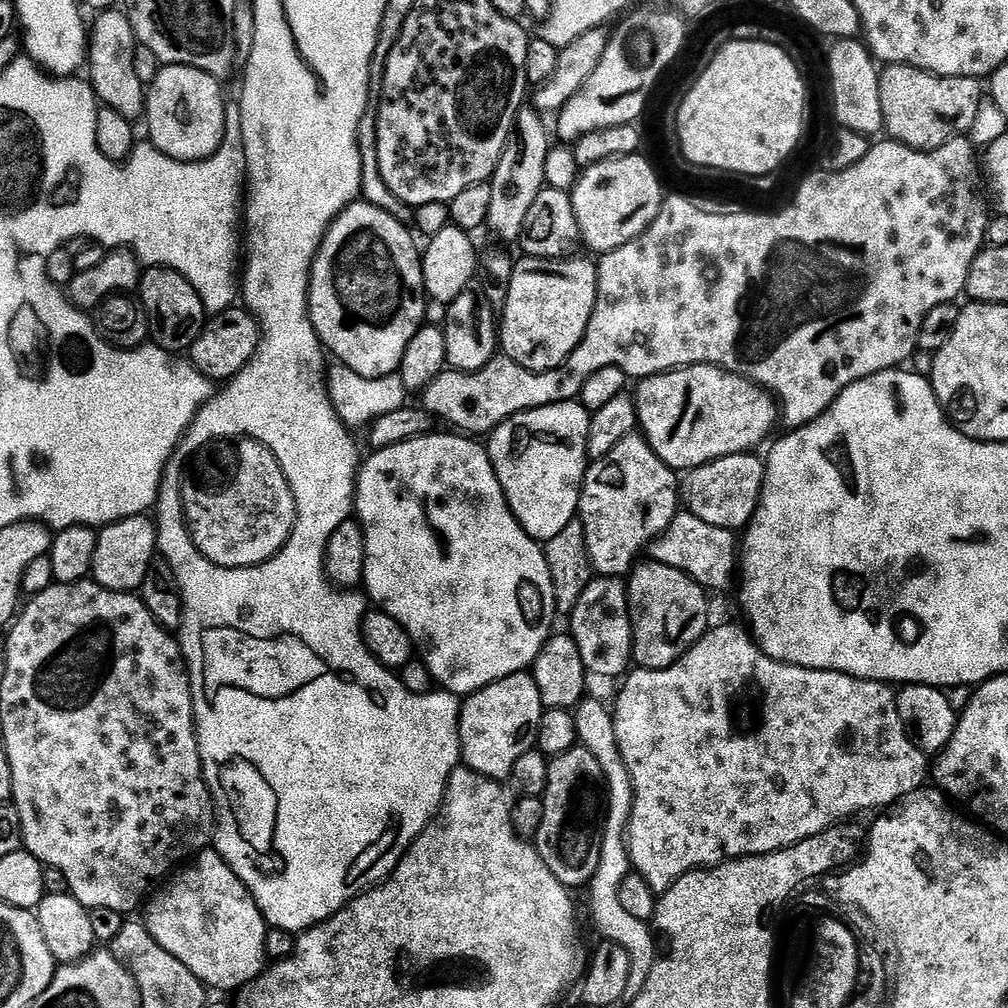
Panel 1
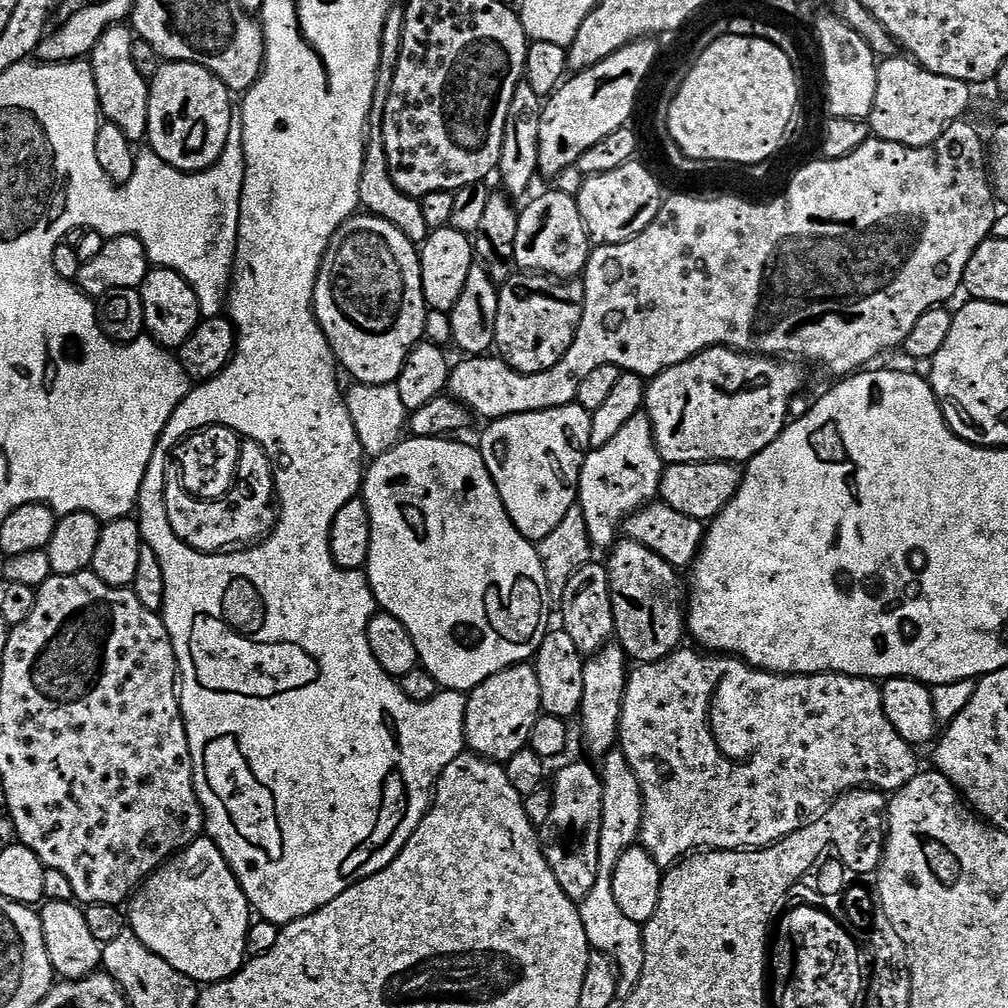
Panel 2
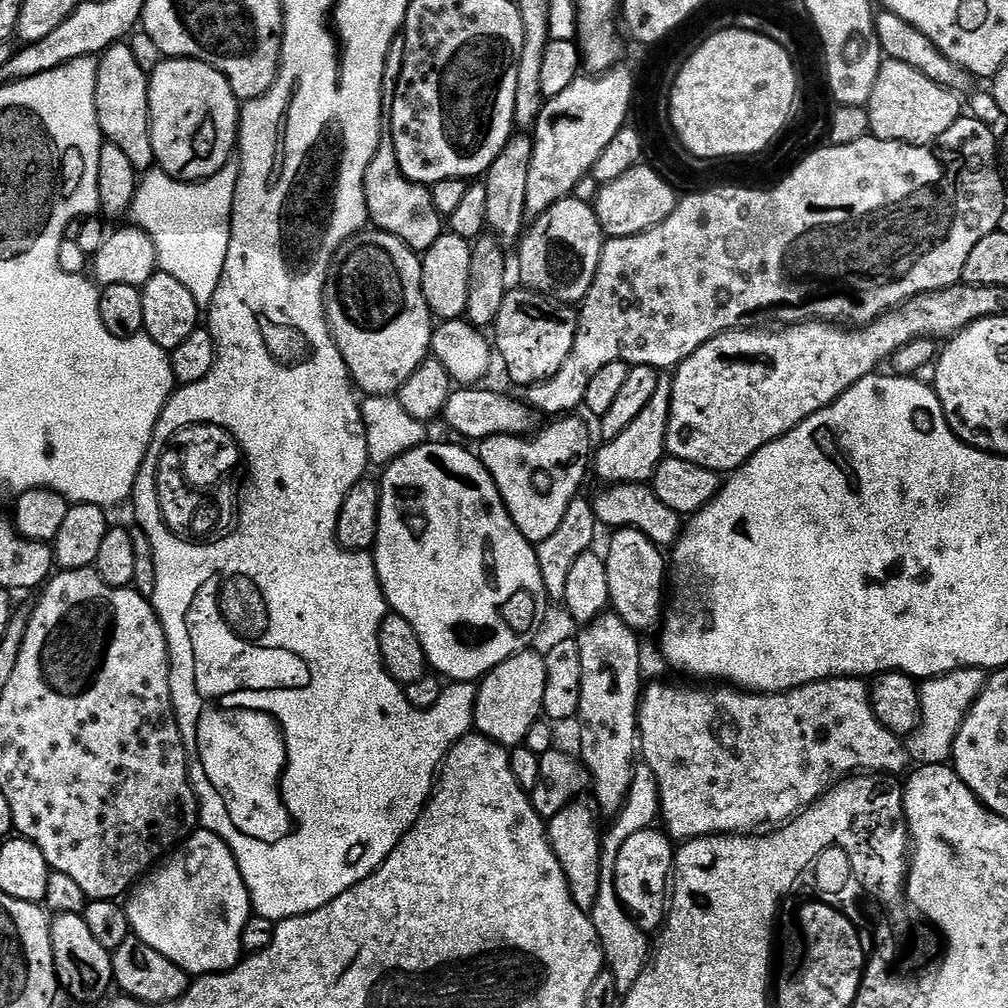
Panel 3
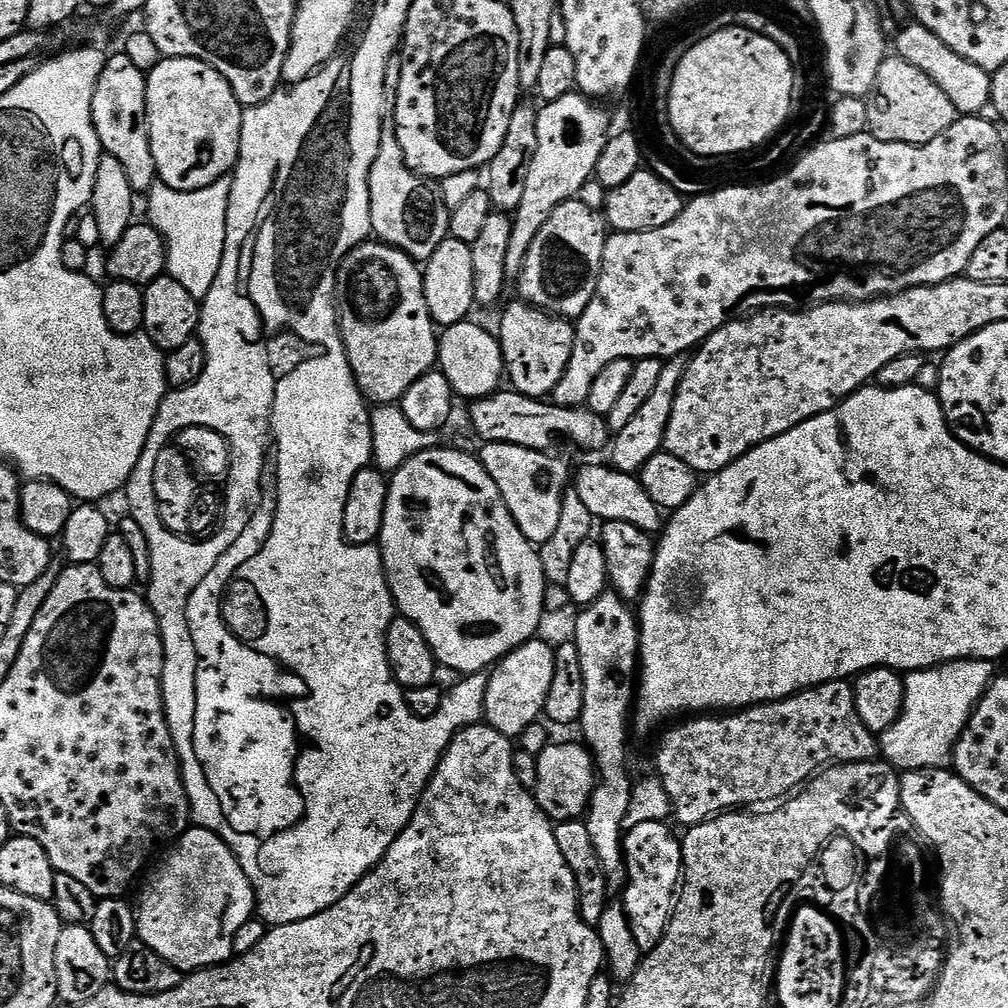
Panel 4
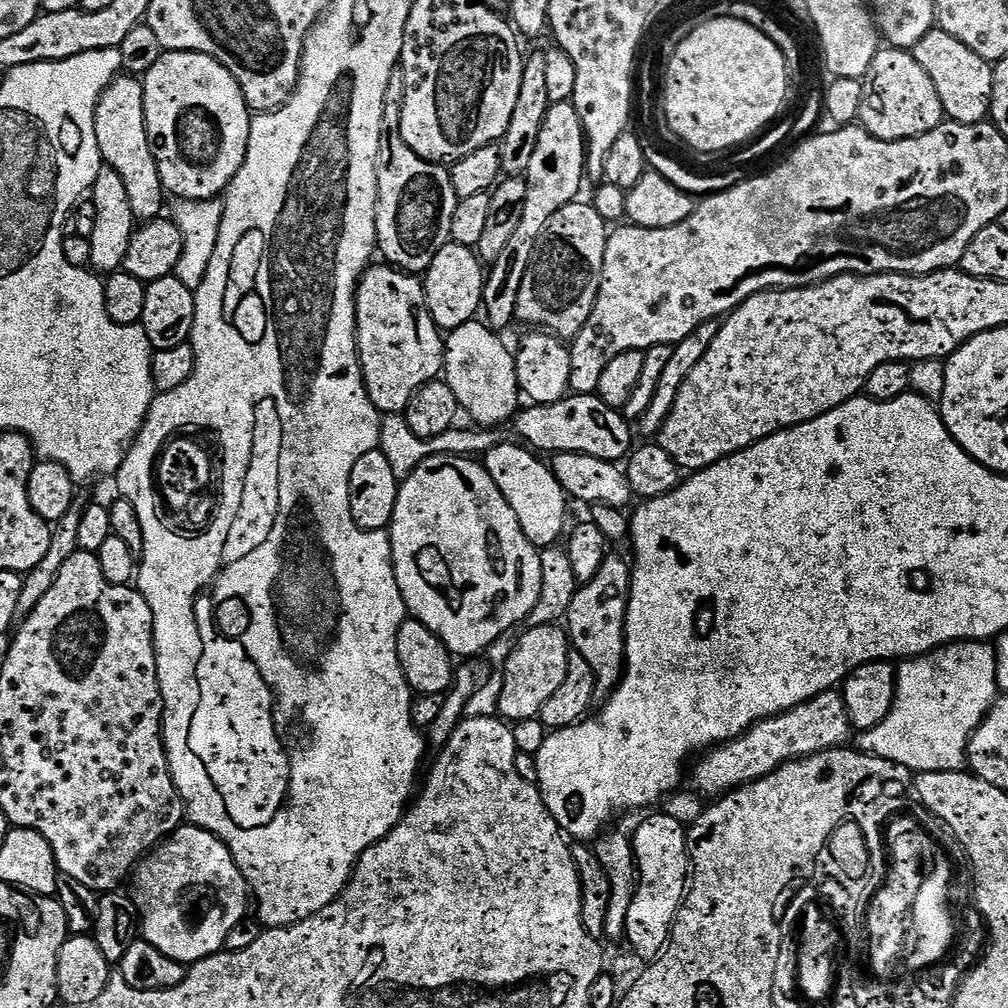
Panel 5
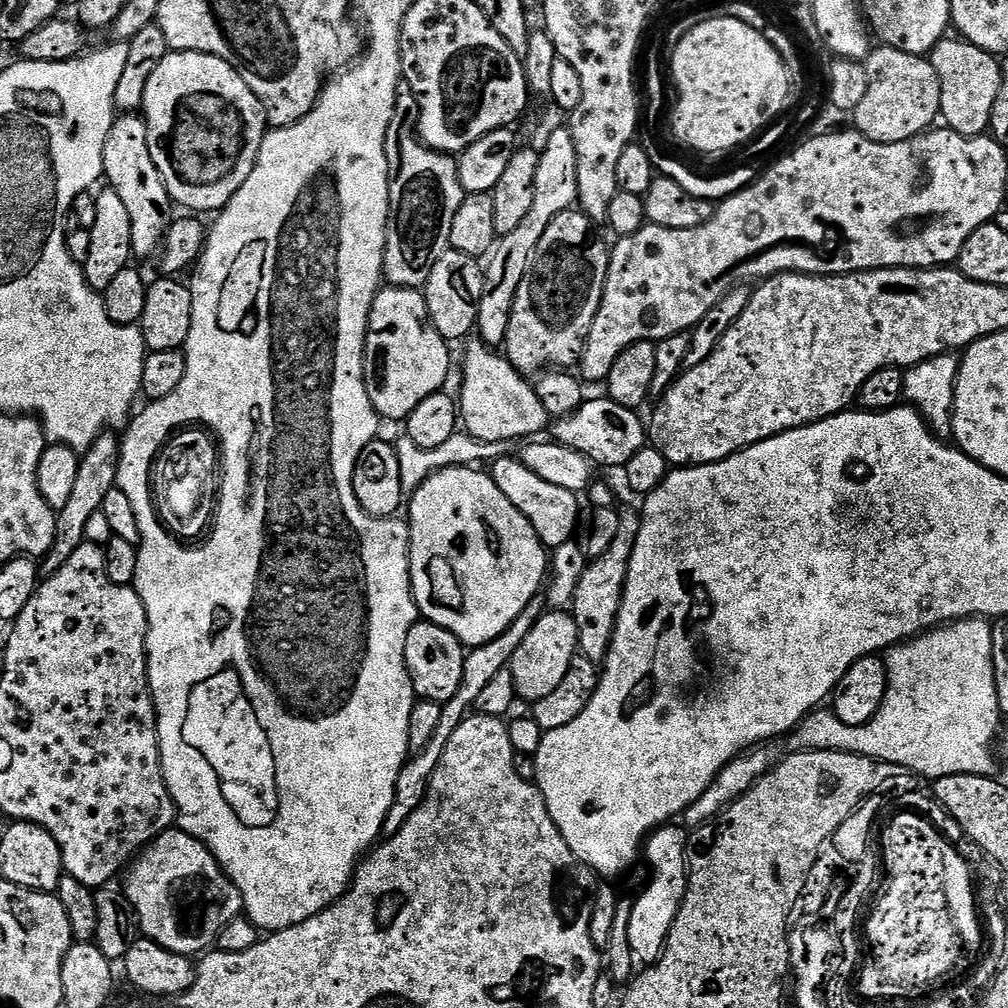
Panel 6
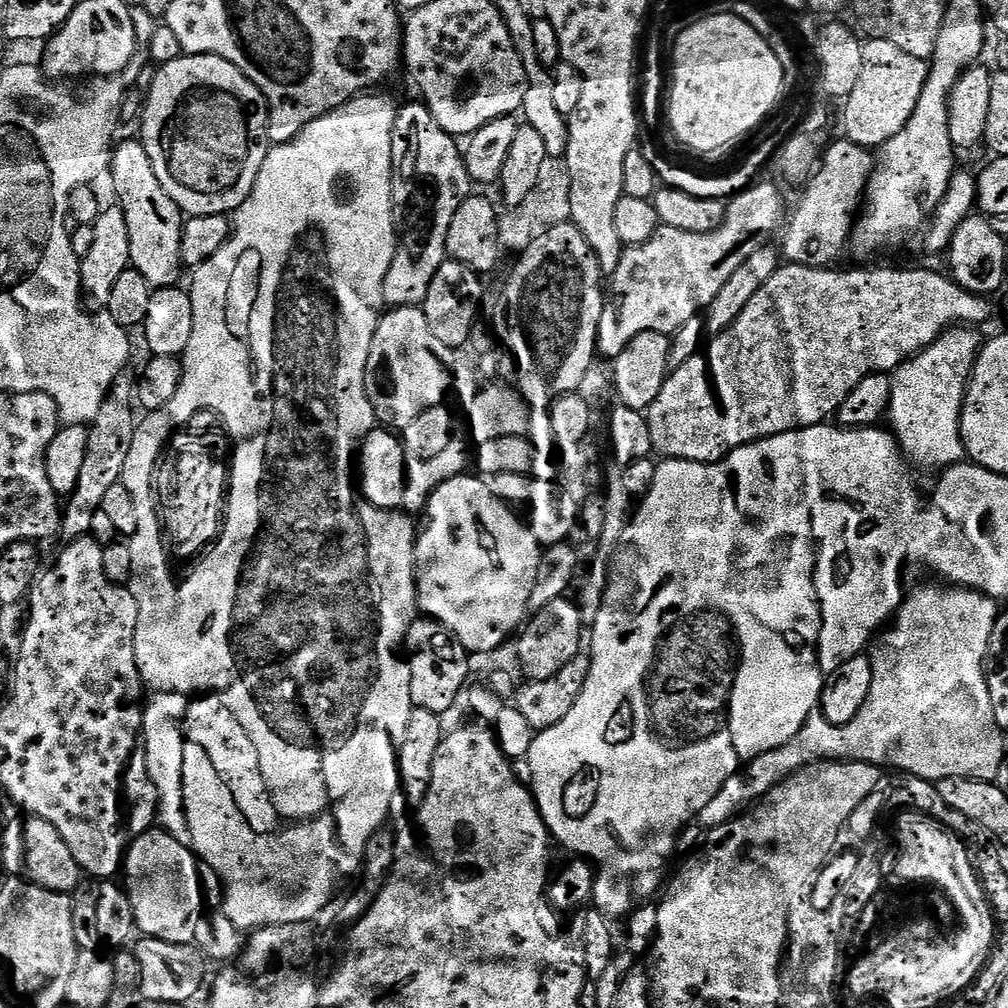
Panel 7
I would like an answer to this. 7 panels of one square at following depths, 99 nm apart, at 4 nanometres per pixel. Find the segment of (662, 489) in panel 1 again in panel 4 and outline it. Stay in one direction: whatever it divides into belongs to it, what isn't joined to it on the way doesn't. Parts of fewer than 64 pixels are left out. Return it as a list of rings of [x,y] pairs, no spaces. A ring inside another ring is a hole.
[[[684,354],[669,356],[664,360],[662,374],[658,377],[655,389],[650,393],[650,399],[638,409],[638,414],[634,414],[634,418],[630,418],[627,426],[622,426],[622,430],[611,437],[611,467],[620,472],[639,473],[640,467],[646,462],[650,462],[650,458],[654,458],[654,454],[658,454],[663,449],[664,435],[668,429],[670,414],[674,410],[676,391],[682,382],[685,370],[688,368],[688,362],[689,357]]]

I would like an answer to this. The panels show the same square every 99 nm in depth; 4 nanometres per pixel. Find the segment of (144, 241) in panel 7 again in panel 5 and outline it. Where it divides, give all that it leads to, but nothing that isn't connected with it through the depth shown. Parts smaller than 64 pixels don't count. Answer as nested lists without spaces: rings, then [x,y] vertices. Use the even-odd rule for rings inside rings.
[[[117,75],[112,85],[100,96],[96,107],[96,137],[100,159],[107,167],[118,170],[118,178],[122,178],[126,186],[130,210],[136,215],[137,221],[157,219],[163,213],[160,211],[164,208],[166,193],[146,134],[144,86],[135,75]]]

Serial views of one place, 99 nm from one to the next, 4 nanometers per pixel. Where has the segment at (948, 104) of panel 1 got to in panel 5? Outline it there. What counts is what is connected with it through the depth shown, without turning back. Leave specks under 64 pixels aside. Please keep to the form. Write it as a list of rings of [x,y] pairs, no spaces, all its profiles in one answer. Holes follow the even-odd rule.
[[[891,46],[881,47],[862,83],[864,97],[858,120],[874,138],[909,140],[945,123],[942,98],[938,98],[938,90],[934,90],[930,74],[918,66],[911,51]]]

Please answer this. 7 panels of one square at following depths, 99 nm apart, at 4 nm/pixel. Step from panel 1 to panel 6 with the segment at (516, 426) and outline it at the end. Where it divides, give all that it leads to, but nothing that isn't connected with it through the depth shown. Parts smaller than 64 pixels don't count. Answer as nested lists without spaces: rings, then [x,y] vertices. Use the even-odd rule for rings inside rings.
[[[501,456],[499,460],[491,461],[490,475],[492,480],[518,506],[518,510],[534,526],[538,538],[544,543],[545,549],[553,550],[566,541],[573,539],[582,515],[582,507],[577,493],[562,490],[562,486],[554,486],[554,482],[546,482],[546,478],[538,478],[534,470],[530,470],[516,456]]]

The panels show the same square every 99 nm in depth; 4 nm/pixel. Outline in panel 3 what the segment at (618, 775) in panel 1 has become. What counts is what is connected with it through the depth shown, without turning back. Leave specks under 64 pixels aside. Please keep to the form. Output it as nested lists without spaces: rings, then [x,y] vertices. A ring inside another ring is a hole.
[[[640,762],[633,767],[632,784],[628,787],[628,794],[624,797],[624,804],[621,805],[619,812],[615,813],[613,822],[602,836],[600,846],[600,861],[602,862],[602,870],[600,871],[600,889],[596,898],[596,904],[590,909],[590,919],[592,928],[596,932],[596,939],[600,941],[600,948],[604,951],[604,963],[606,971],[613,976],[614,985],[620,994],[626,994],[634,986],[634,982],[638,982],[638,978],[644,973],[644,969],[650,964],[650,940],[642,931],[640,925],[634,922],[633,917],[626,911],[624,905],[621,904],[619,896],[615,890],[615,860],[622,849],[622,844],[626,842],[632,834],[653,827],[657,823],[660,814],[660,791],[656,785],[654,774],[650,770],[650,766]]]

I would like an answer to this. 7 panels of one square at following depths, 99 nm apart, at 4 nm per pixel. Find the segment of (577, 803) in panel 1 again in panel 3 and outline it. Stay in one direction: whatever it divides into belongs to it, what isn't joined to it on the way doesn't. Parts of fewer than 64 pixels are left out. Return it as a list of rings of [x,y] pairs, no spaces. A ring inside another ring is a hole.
[[[569,802],[558,814],[547,821],[548,841],[566,874],[566,882],[574,902],[580,908],[590,910],[596,904],[600,889],[600,846],[602,843],[602,828],[596,825],[597,813],[584,804]]]

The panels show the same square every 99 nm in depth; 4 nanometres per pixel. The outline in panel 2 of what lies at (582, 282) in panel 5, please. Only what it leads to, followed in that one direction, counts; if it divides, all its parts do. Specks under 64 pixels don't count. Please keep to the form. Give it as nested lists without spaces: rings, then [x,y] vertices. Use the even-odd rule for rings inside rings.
[[[549,190],[537,200],[531,200],[520,212],[518,238],[514,238],[517,269],[557,278],[579,277],[588,264],[588,255],[594,245],[588,239],[586,222],[582,222],[575,196]]]

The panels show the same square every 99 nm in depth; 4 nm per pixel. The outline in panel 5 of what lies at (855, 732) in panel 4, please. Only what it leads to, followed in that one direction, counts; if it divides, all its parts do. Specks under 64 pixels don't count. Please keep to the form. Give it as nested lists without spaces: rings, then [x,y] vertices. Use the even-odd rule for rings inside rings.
[[[836,690],[823,692],[782,714],[771,716],[769,720],[758,722],[737,740],[730,740],[703,753],[695,761],[696,769],[693,772],[691,769],[691,787],[701,797],[719,798],[733,788],[761,780],[786,762],[813,756],[815,752],[829,752],[832,748],[845,747],[851,741],[848,740],[851,736],[853,739],[854,729],[846,714],[843,695]]]

